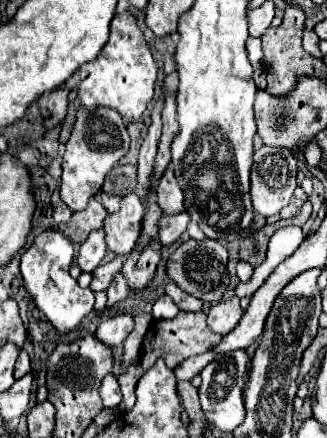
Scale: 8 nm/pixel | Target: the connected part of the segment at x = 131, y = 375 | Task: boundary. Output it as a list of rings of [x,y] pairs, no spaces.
[[[135,358],[131,368],[123,376],[119,376],[119,384],[121,384],[121,392],[123,392],[123,400],[119,404],[121,412],[129,412],[133,408],[133,404],[135,404],[135,386],[137,386],[139,374],[141,374],[139,358]]]

